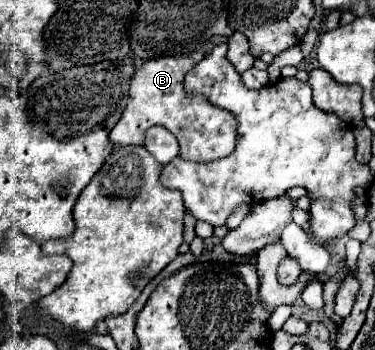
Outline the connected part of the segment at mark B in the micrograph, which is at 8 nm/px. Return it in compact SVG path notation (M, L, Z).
M194 51L188 55L172 55L146 61L132 77L128 105L120 121L110 131L110 141L114 145L142 145L148 127L166 127L180 143L180 157L196 163L214 161L226 157L236 147L236 119L230 111L210 105L202 95L188 95L184 91L186 73L204 57L206 53Z

